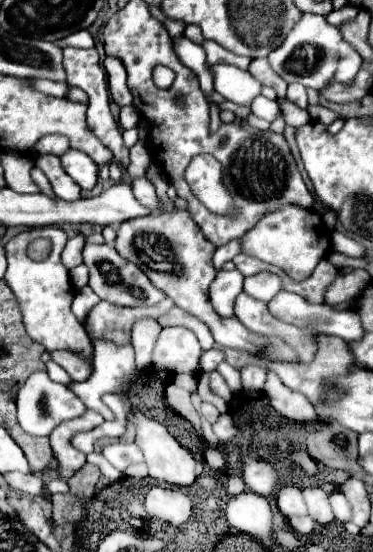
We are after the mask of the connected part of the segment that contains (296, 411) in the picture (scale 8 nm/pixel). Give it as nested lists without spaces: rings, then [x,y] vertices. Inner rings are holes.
[[[267,372],[265,392],[267,392],[269,400],[271,400],[271,406],[281,416],[291,418],[291,420],[299,420],[299,422],[309,422],[309,420],[315,420],[317,418],[311,402],[303,394],[287,388],[279,380],[279,376],[273,374],[273,372]]]

